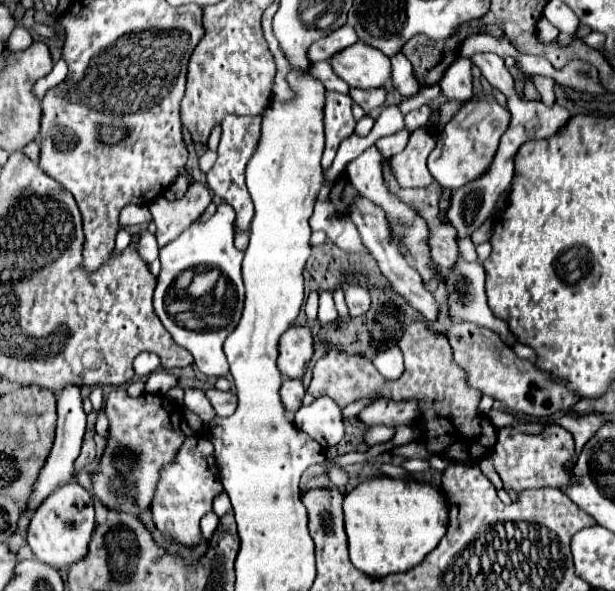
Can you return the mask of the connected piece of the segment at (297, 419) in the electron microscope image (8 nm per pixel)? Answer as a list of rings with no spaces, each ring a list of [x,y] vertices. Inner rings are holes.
[[[318,397],[312,405],[300,407],[294,415],[294,425],[322,447],[334,447],[344,437],[340,407],[330,397]]]

